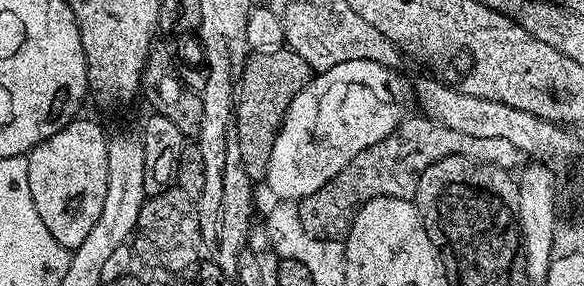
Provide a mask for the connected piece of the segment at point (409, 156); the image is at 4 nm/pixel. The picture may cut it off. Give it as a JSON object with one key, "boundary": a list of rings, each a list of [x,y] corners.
{"boundary":[[[402,118],[401,123],[390,135],[383,137],[375,145],[363,149],[363,153],[359,153],[355,157],[355,161],[346,165],[330,183],[323,185],[323,189],[319,189],[314,195],[308,195],[306,199],[297,203],[299,220],[311,237],[344,240],[353,224],[355,209],[360,207],[361,204],[371,201],[377,195],[379,197],[412,199],[419,185],[419,177],[423,177],[425,170],[431,165],[435,165],[435,161],[443,161],[443,157],[458,155],[459,157],[473,159],[476,163],[486,163],[506,169],[513,169],[517,159],[519,160],[519,152],[515,149],[515,145],[511,145],[511,141],[503,141],[503,137],[467,137],[467,133],[455,133],[455,129],[447,129],[430,119],[416,118]]]}

